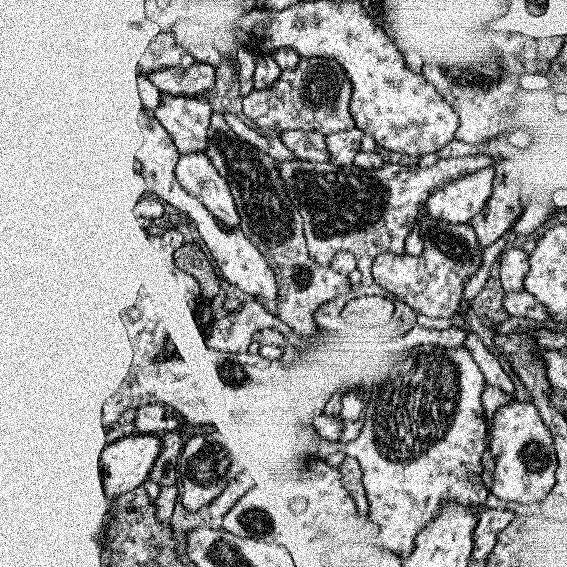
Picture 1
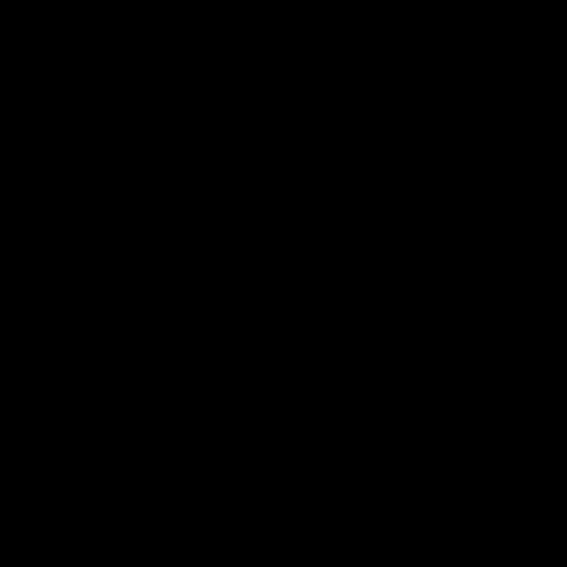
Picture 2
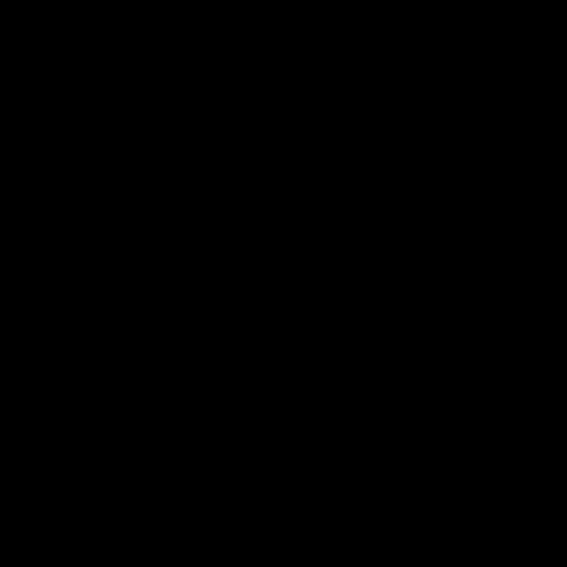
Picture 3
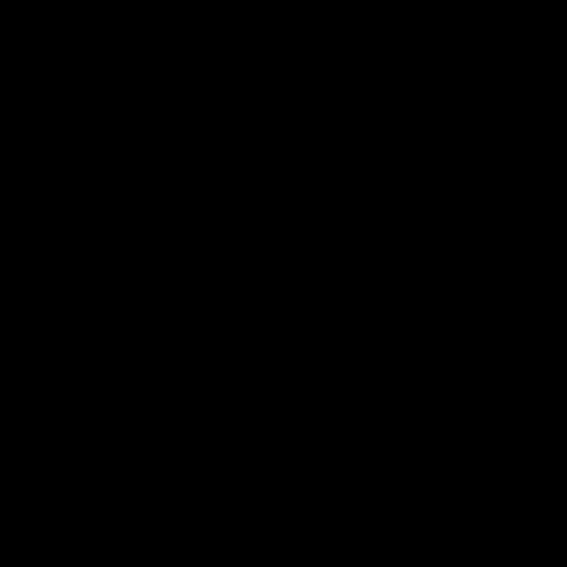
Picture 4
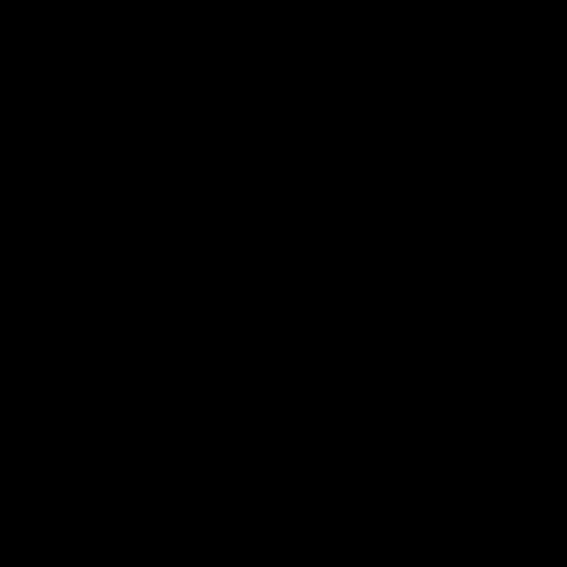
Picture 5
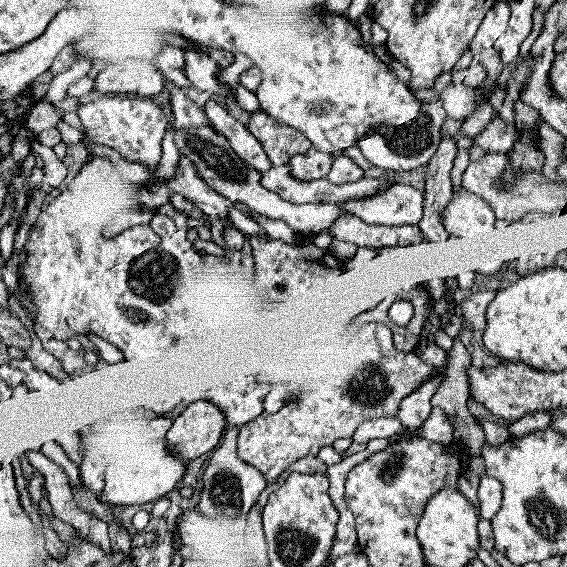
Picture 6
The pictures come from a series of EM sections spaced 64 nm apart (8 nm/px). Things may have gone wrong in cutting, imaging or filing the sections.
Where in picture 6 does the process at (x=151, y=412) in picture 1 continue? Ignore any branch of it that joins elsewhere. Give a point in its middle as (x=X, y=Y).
(x=158, y=429)

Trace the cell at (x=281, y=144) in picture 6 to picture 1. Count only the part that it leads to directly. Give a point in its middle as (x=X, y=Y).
(x=314, y=99)

